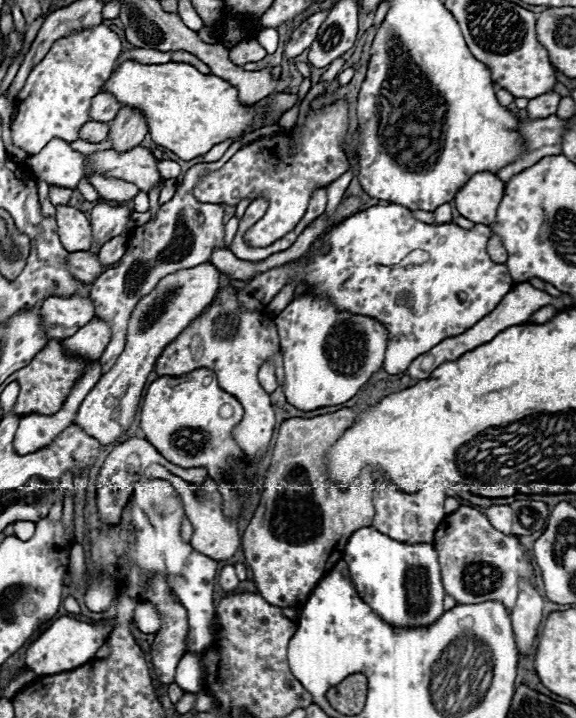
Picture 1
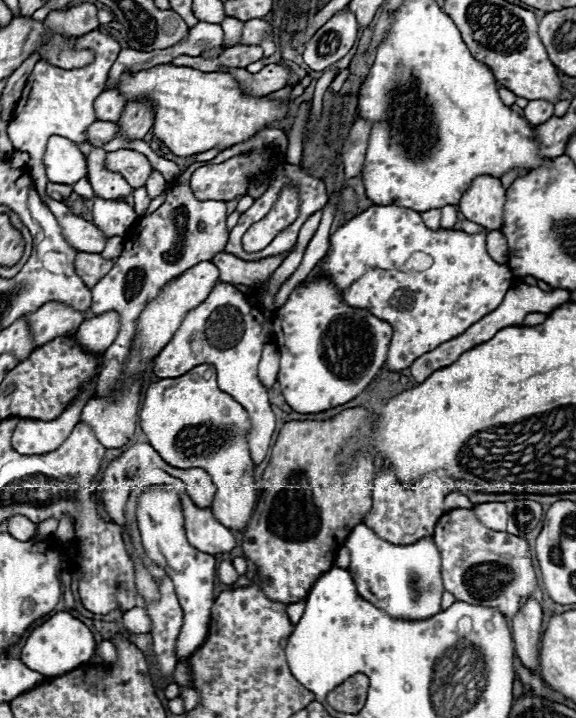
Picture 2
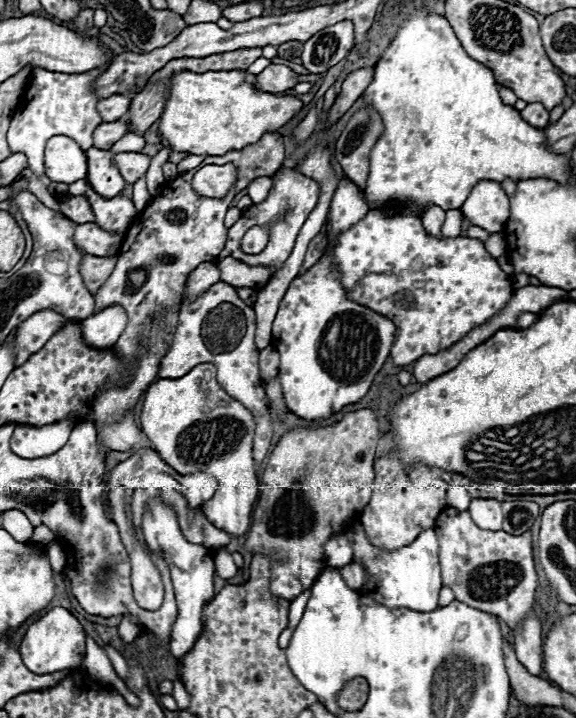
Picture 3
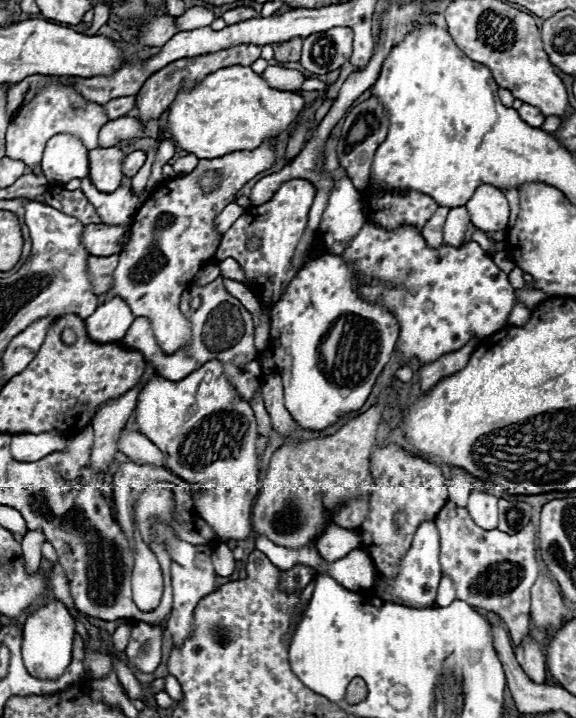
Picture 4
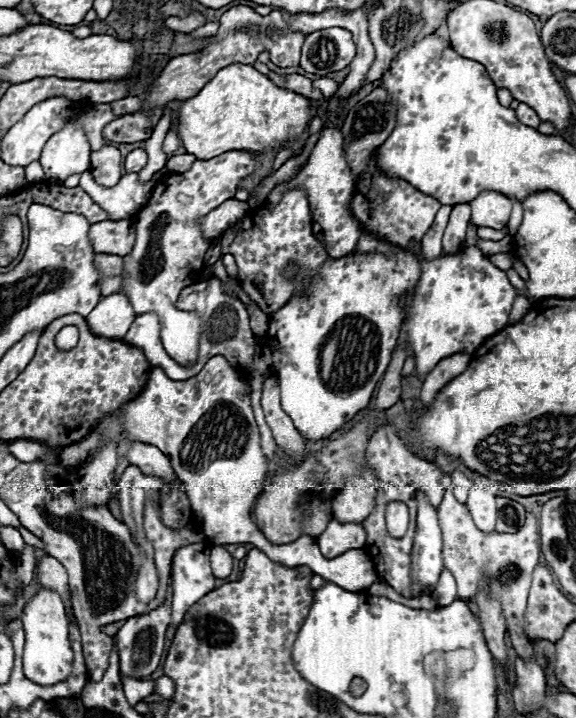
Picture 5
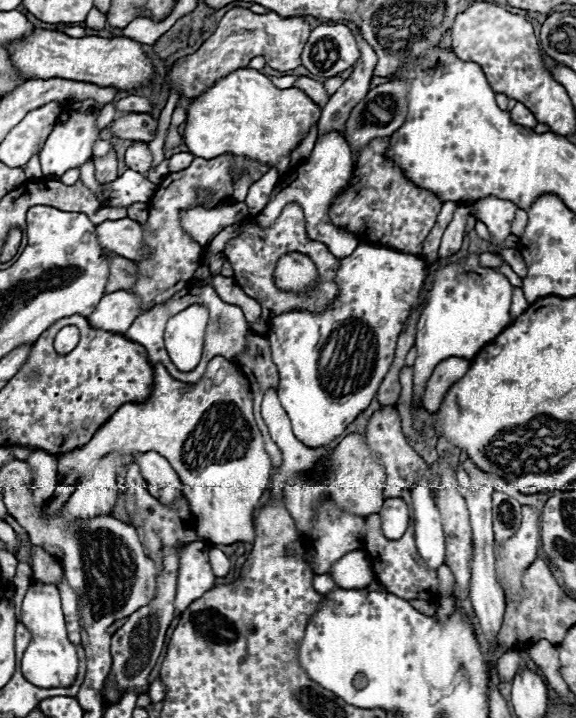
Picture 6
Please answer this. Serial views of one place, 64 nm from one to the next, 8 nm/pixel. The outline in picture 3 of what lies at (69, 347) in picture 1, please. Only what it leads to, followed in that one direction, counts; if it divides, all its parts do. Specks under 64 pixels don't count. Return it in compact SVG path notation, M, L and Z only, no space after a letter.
M108 306L90 318L82 320L82 334L86 344L94 348L110 348L116 344L128 324L128 314L122 306Z

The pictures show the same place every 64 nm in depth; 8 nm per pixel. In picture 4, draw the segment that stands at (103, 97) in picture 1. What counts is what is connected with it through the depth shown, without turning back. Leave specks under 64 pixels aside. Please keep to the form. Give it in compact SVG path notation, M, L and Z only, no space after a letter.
M124 96L122 100L110 100L110 104L104 104L104 110L106 110L108 118L114 120L114 118L130 114L134 110L134 106L136 106L136 98L134 96Z

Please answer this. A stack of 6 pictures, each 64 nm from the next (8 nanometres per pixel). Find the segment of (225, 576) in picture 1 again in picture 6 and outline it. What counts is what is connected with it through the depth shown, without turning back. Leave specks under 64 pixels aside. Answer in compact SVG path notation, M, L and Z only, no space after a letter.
M218 548L210 550L210 564L212 564L212 570L214 570L216 576L226 576L228 570L230 570L228 556L222 550L218 550Z

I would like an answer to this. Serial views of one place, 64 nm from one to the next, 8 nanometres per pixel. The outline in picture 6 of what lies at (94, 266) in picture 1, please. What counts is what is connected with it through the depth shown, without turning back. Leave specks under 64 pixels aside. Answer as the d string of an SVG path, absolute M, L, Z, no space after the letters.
M110 254L110 280L106 286L106 292L118 292L118 290L130 290L138 280L138 266L132 260L126 260L122 256Z

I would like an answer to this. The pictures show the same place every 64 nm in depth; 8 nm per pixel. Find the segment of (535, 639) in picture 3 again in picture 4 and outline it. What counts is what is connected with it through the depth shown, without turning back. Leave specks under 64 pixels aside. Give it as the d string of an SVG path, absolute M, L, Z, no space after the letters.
M528 634L528 642L524 646L514 648L516 660L520 664L520 668L524 670L524 674L536 682L536 684L544 684L546 682L546 662L544 662L544 654L538 648L538 644L534 642L532 634Z

